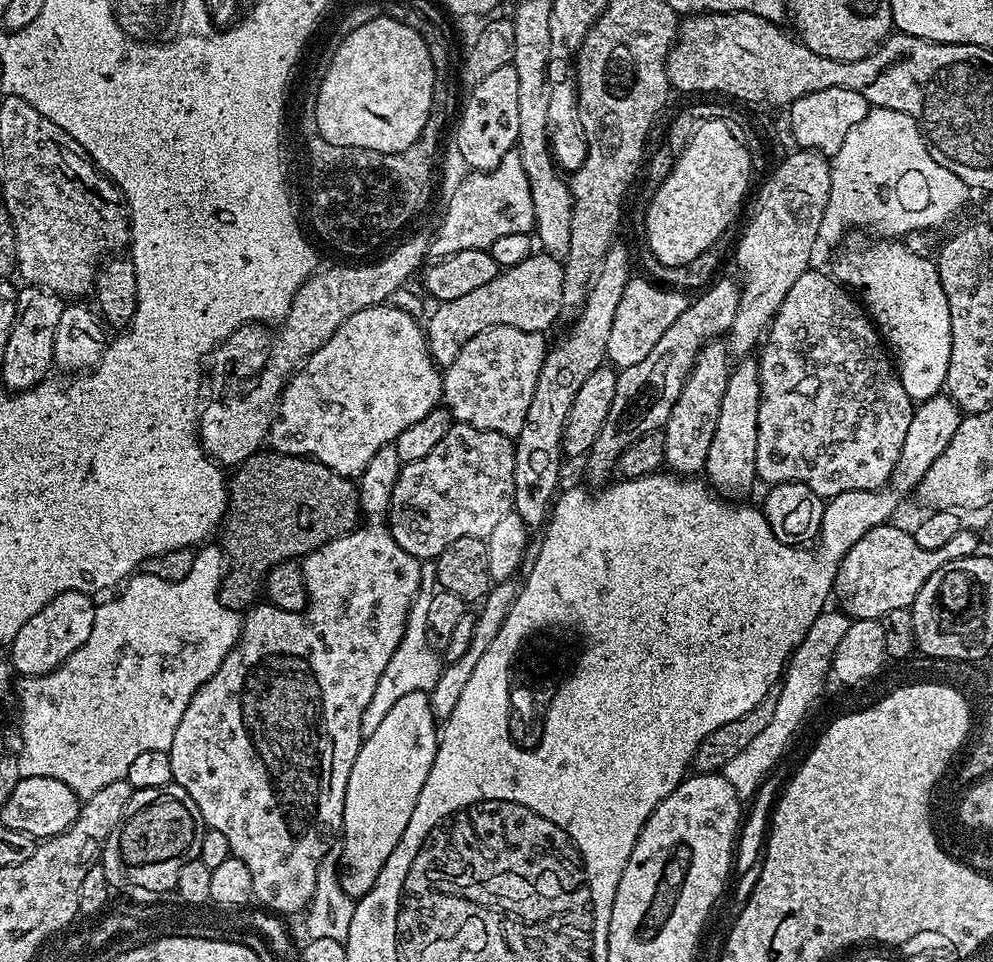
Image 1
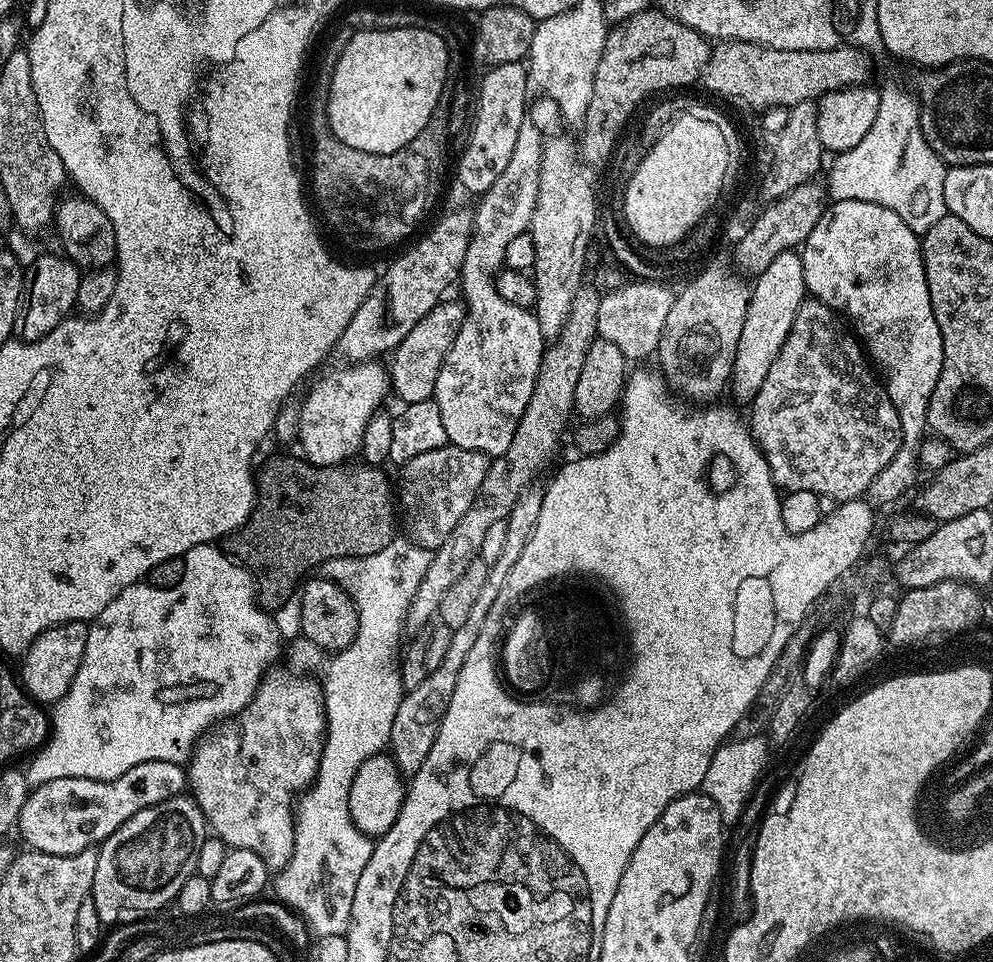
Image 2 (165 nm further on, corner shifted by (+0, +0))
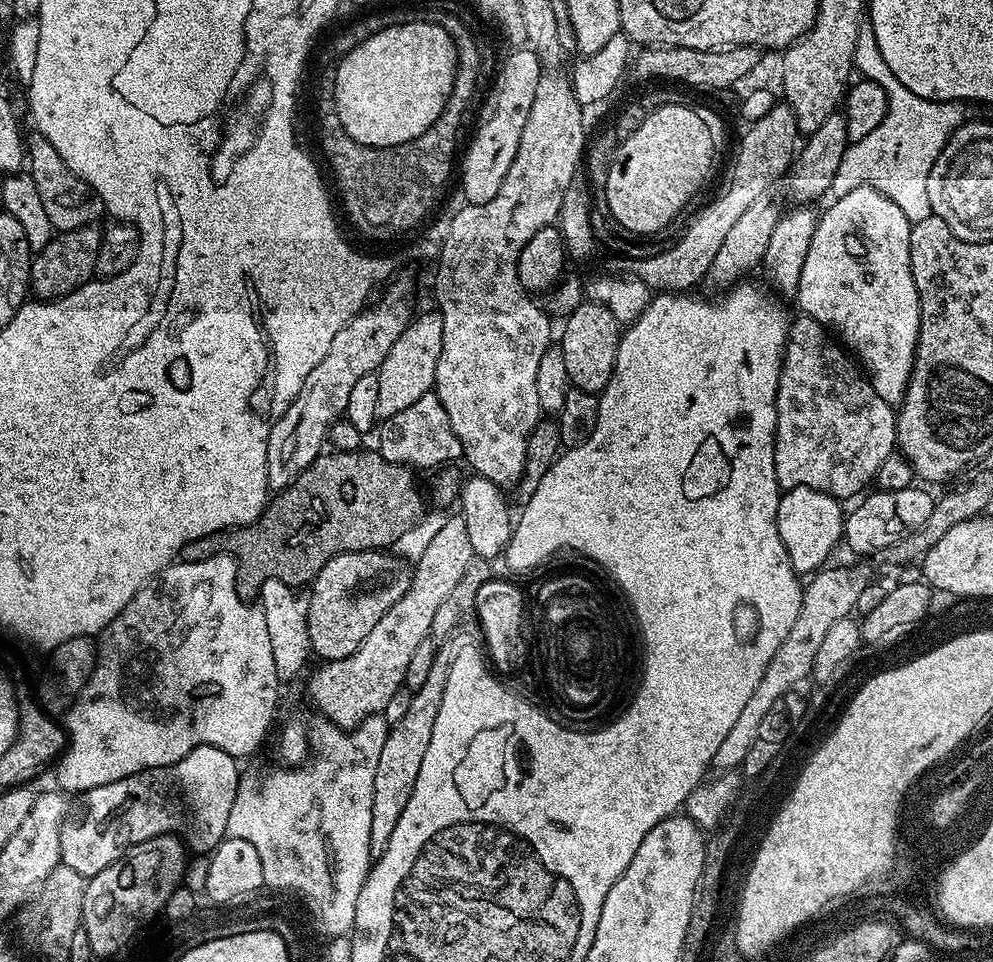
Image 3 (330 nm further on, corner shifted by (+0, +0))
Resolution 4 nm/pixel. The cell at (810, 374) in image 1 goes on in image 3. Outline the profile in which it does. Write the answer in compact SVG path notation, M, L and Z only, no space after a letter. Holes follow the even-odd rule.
M800 314L797 317L788 325L788 345L784 347L784 364L780 368L776 395L776 481L784 490L813 488L837 498L859 497L875 481L882 462L886 462L886 458L897 451L896 412L893 405L878 398L867 375L833 339L829 329L809 316Z

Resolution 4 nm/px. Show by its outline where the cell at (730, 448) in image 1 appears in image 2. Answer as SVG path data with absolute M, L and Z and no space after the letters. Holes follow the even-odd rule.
M796 250L778 254L778 258L774 258L766 270L759 272L755 280L751 285L746 323L742 325L742 335L738 338L738 354L734 354L730 381L730 393L737 400L735 403L744 406L751 405L758 390L762 390L766 373L770 366L774 366L774 358L778 358L778 350L782 350L782 342L786 342L786 334L790 334L790 326L794 326L794 317L804 304L808 290L802 258Z

